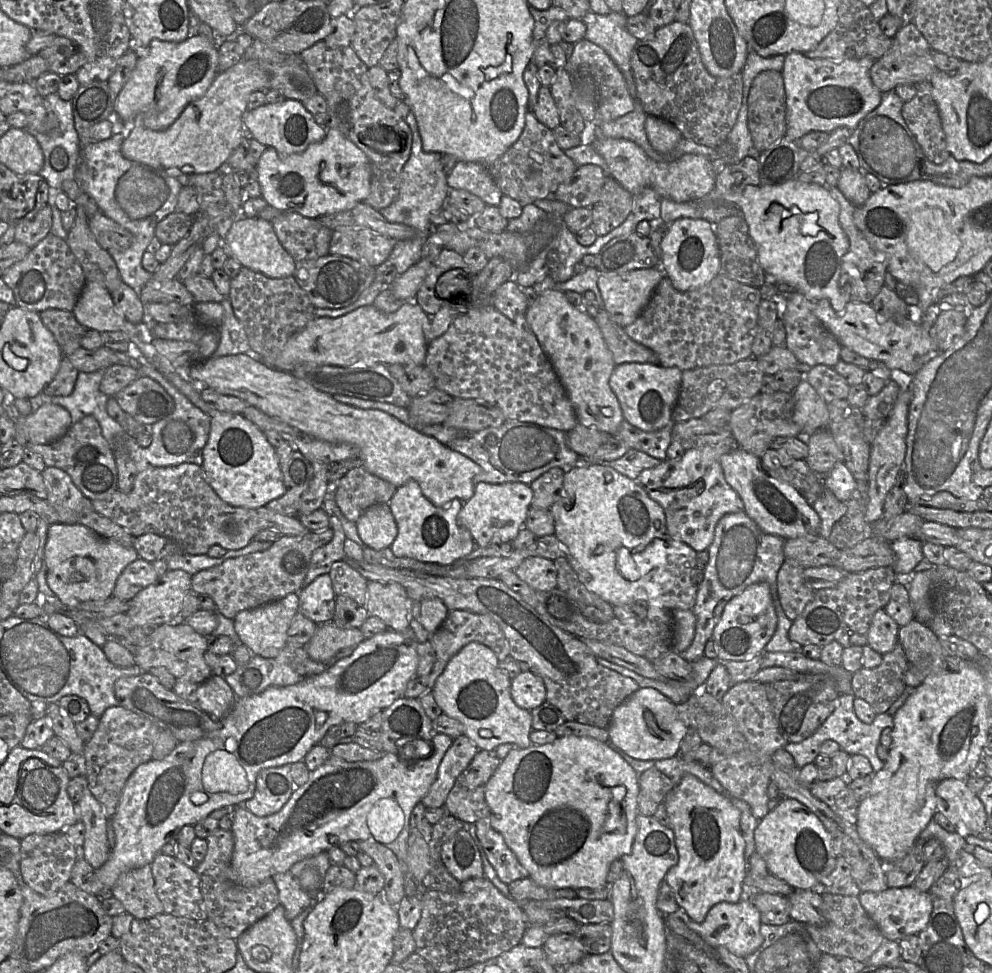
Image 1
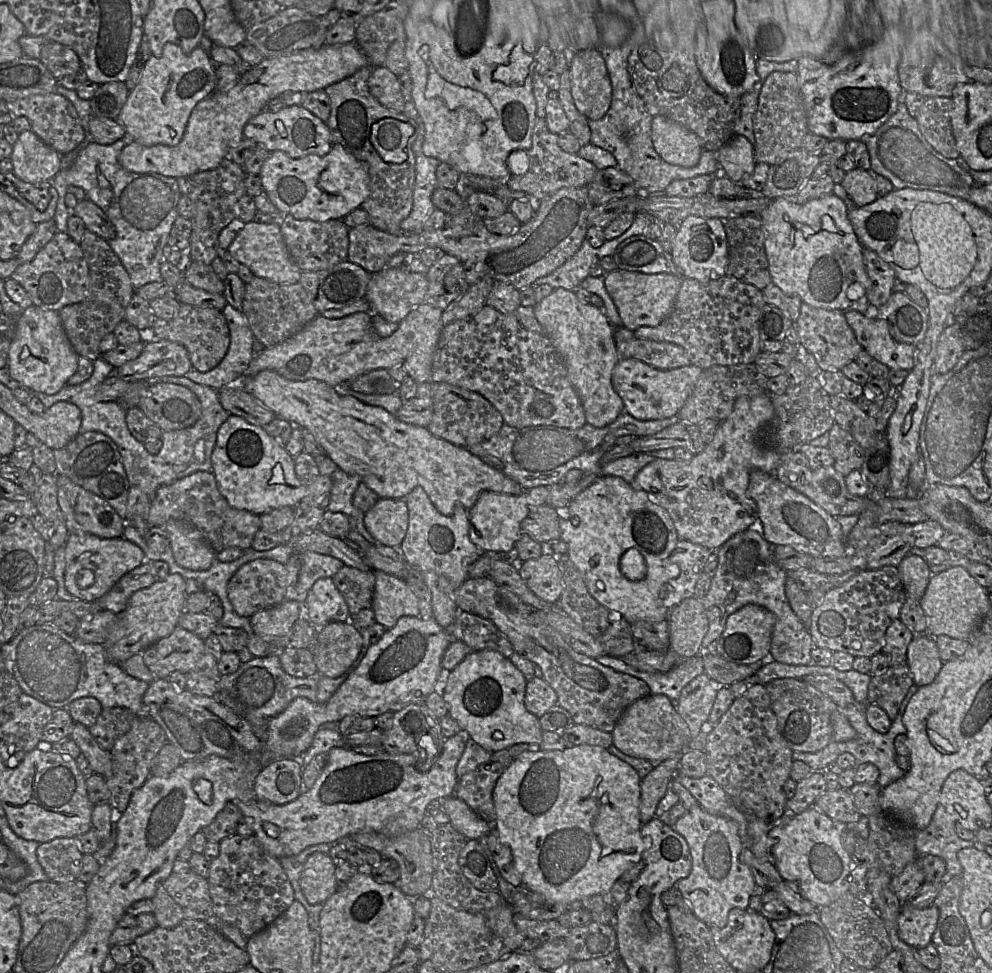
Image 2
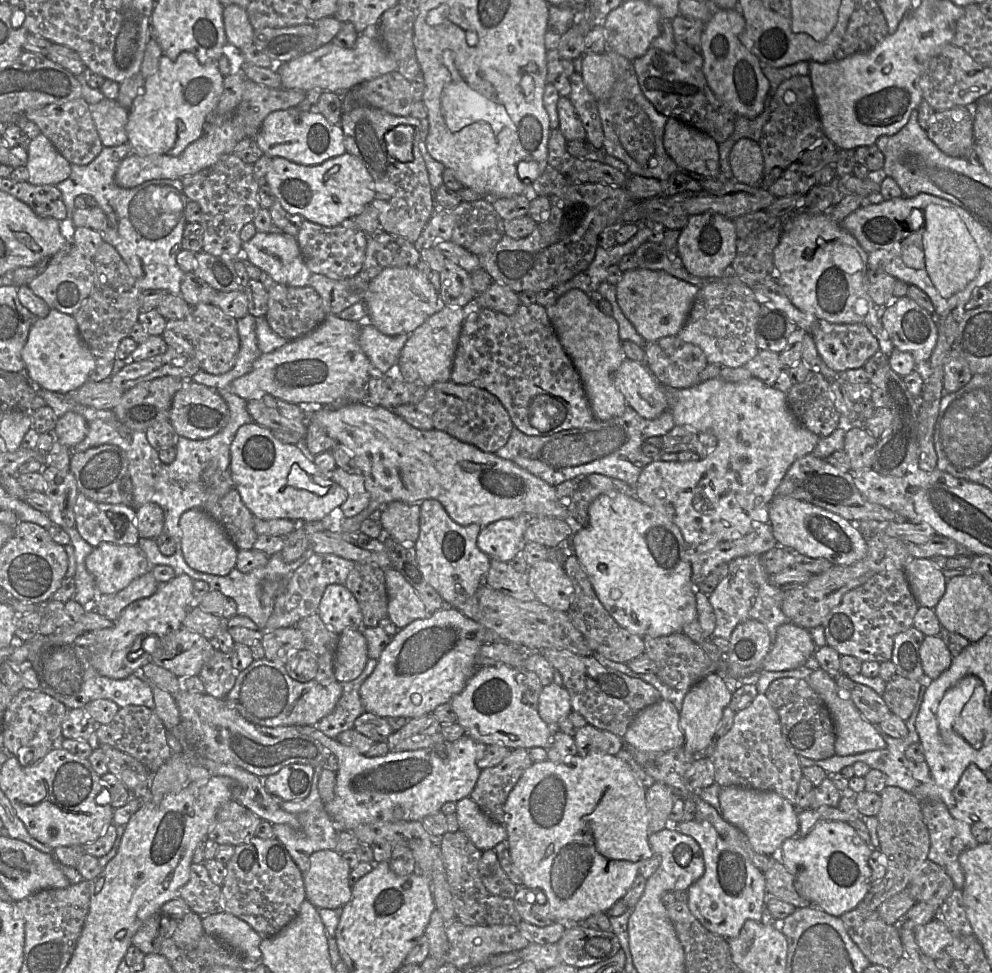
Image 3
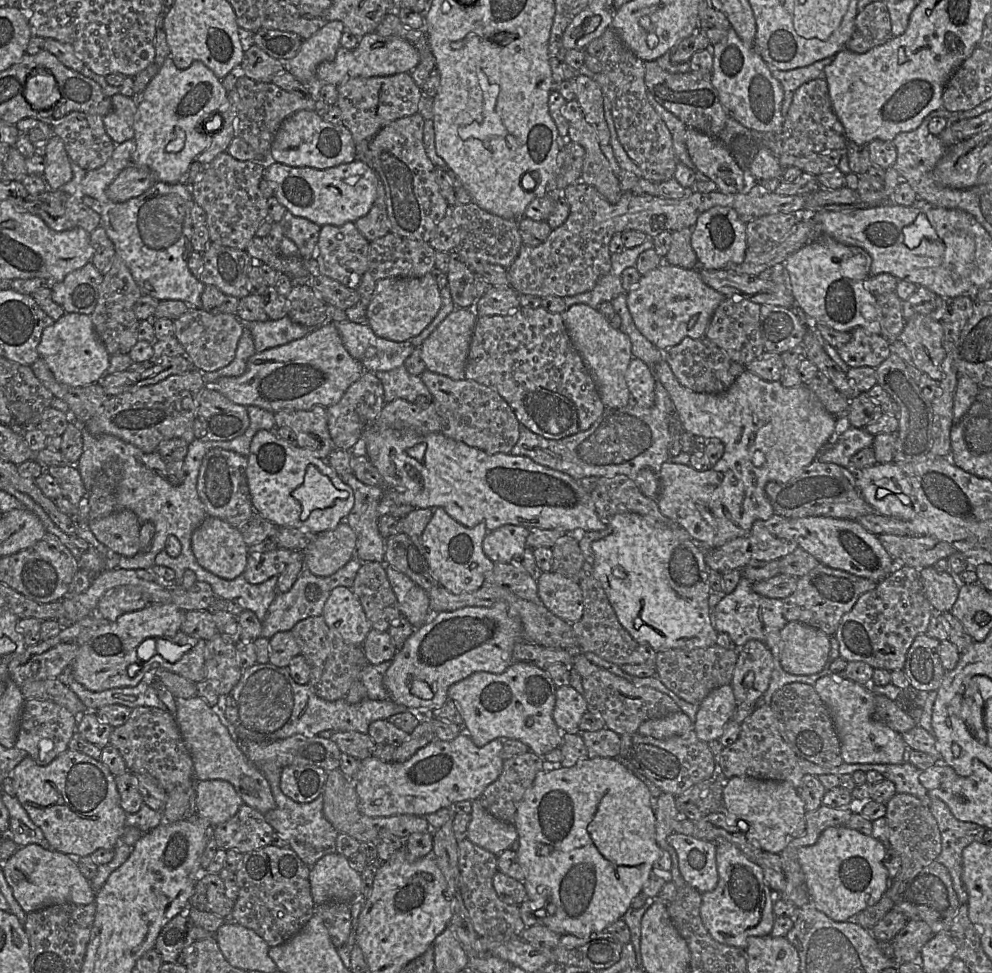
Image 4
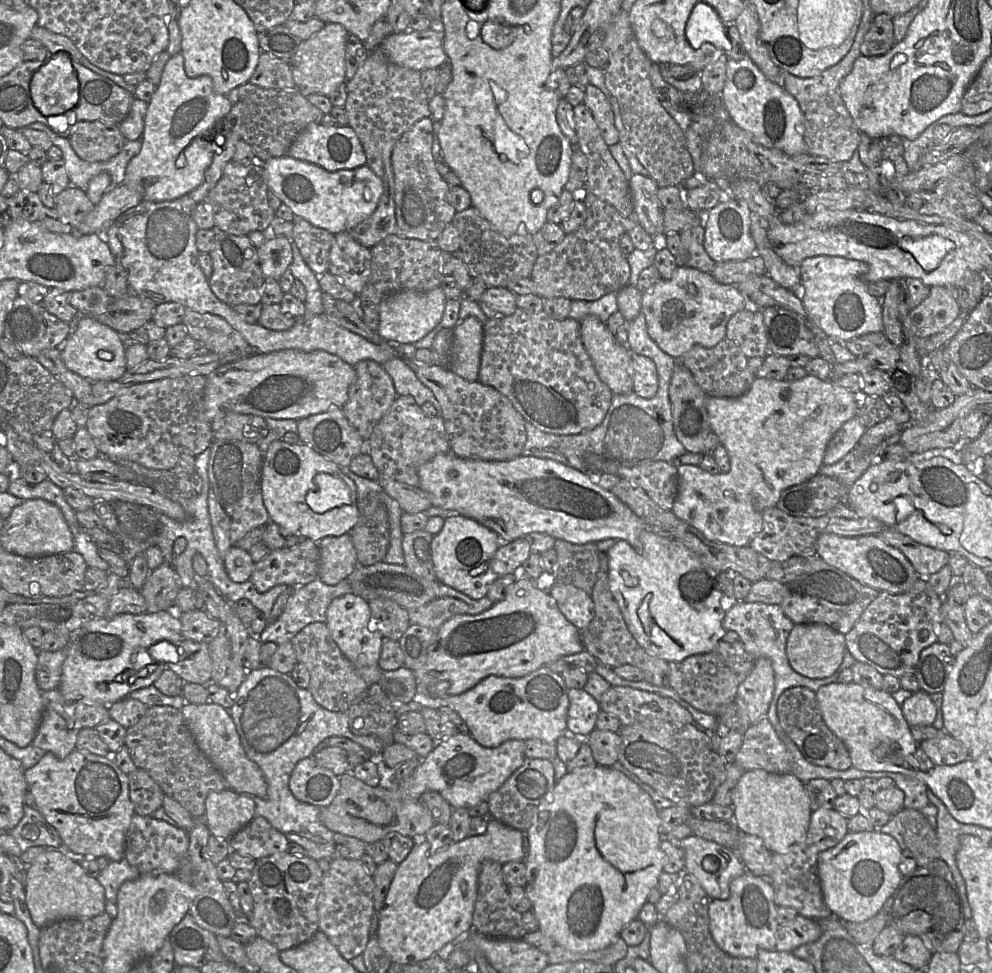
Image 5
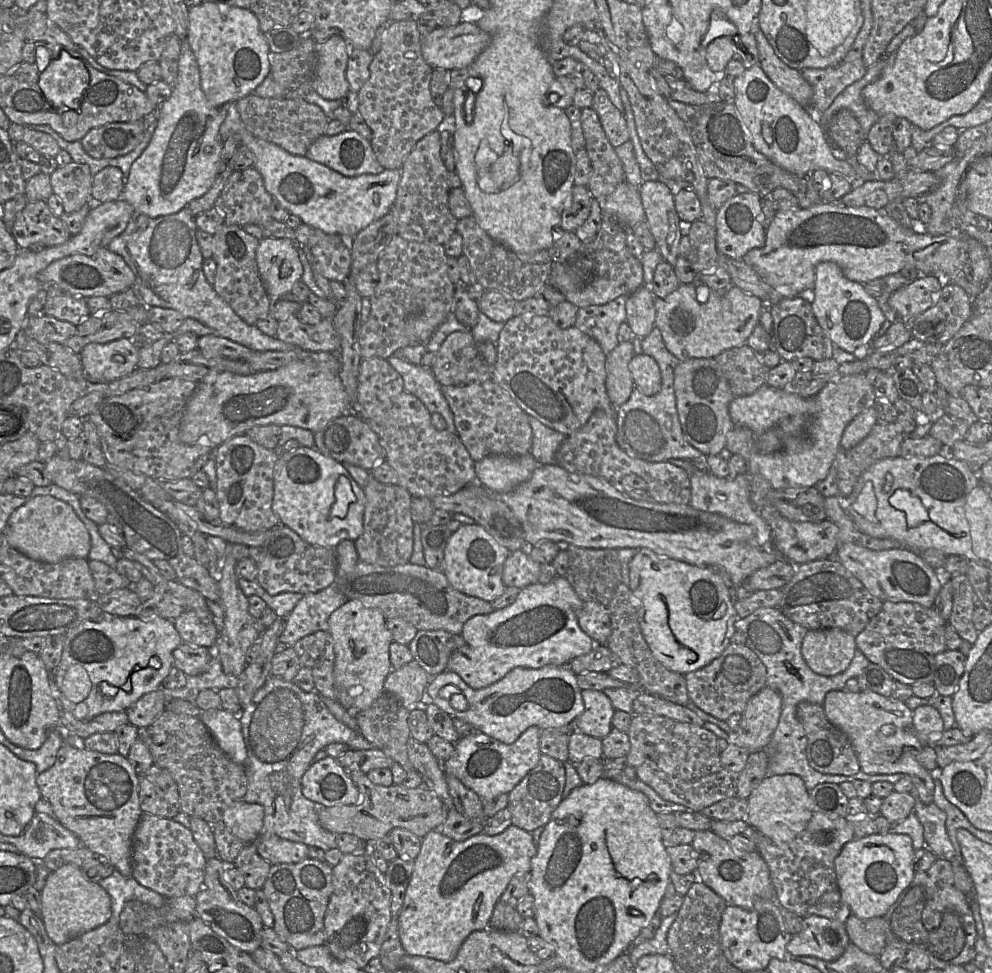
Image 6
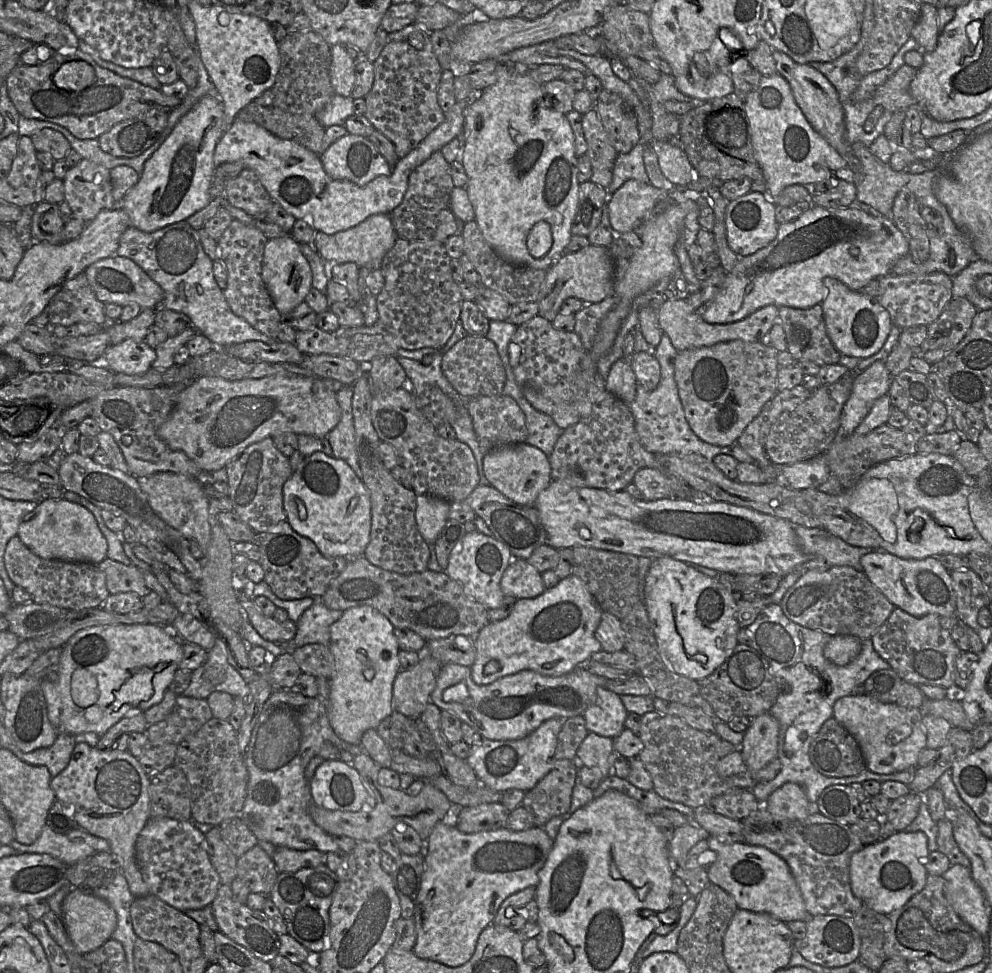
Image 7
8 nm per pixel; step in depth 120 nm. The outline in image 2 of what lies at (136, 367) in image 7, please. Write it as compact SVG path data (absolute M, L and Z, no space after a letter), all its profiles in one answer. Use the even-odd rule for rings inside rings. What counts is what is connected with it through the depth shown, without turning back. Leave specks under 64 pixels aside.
M34 305L23 310L8 354L7 368L12 378L24 388L47 395L56 394L77 371L78 357L57 311Z

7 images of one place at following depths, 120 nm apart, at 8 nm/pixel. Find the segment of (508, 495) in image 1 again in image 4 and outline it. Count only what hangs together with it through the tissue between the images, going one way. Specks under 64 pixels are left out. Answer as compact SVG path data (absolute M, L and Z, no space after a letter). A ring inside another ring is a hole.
M503 525L489 531L483 540L483 551L494 563L512 563L527 547L529 529L518 525Z

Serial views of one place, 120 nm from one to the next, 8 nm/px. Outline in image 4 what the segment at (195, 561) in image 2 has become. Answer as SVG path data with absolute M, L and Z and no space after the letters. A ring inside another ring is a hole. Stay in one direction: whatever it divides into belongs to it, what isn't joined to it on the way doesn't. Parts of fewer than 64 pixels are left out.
M209 516L205 518L192 534L191 547L197 562L220 578L234 580L245 571L249 555L248 546L238 528L219 518Z

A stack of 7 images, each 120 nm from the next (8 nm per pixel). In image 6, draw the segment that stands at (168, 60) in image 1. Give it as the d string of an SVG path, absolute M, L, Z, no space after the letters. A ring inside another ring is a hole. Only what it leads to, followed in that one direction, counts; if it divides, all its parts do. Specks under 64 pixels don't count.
M186 38L183 39L181 41L177 79L175 84L172 86L172 93L168 99L166 99L160 105L157 105L156 128L147 147L131 165L129 175L124 185L124 190L122 192L121 198L127 201L129 204L131 204L136 213L144 214L151 218L156 218L159 216L165 216L165 215L177 213L181 209L186 208L191 201L203 196L213 185L219 171L219 160L220 160L221 148L223 144L220 138L220 127L226 119L227 109L228 109L228 104L224 104L222 106L213 106L207 100L203 90L201 89L200 72L195 59L195 55L187 39Z

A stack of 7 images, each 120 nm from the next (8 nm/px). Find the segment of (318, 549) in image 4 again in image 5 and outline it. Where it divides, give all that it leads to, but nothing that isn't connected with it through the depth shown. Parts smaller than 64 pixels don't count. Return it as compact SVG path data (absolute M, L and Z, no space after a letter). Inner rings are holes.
M349 534L325 537L318 542L318 548L318 579L327 585L336 585L347 579L358 565Z

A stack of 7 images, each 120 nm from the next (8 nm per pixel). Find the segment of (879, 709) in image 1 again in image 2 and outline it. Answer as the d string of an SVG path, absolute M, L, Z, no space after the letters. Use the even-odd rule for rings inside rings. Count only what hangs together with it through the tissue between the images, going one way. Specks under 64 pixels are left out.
M907 664L891 665L881 675L871 677L866 703L877 705L893 721L912 685L914 681Z

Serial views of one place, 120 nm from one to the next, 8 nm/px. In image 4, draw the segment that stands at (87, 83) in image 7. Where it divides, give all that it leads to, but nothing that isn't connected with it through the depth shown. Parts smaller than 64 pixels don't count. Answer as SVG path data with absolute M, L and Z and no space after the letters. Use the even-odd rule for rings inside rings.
M39 69L31 74L26 82L25 98L46 123L66 115L66 111L53 111L60 100L60 92L55 77L49 71Z

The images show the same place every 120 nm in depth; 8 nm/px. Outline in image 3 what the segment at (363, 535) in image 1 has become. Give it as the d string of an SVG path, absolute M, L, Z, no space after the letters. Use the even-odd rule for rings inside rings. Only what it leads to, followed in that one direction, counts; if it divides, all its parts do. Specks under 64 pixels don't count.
M395 501L382 507L378 514L384 537L414 545L419 536L419 504Z

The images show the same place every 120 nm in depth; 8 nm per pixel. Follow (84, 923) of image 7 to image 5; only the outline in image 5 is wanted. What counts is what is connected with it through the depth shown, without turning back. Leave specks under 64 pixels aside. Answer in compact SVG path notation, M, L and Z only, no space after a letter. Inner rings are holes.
M58 851L43 852L28 865L24 889L31 918L40 929L59 920L89 919L105 912L106 897L102 885L90 877L77 862Z

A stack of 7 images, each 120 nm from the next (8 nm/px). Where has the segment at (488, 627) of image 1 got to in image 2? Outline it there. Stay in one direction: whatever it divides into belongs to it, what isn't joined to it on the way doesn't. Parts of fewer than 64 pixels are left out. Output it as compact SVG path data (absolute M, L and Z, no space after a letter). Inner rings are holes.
M459 611L453 624L446 630L453 641L463 642L472 651L490 649L508 659L515 653L507 637L492 622L473 613Z

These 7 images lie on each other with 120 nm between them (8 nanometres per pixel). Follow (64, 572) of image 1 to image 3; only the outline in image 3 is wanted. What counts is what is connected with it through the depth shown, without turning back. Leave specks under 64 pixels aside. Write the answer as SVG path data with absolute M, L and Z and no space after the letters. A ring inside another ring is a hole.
M101 543L87 556L85 565L93 576L97 594L113 594L151 569L138 545Z

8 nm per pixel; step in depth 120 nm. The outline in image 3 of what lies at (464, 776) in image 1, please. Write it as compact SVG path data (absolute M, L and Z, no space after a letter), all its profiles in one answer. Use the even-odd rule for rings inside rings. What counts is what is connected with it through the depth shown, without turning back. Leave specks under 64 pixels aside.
M517 748L510 753L496 766L487 767L481 770L470 798L481 808L481 810L492 820L502 823L504 819L504 804L509 793L519 781L523 772L534 763L527 749Z

